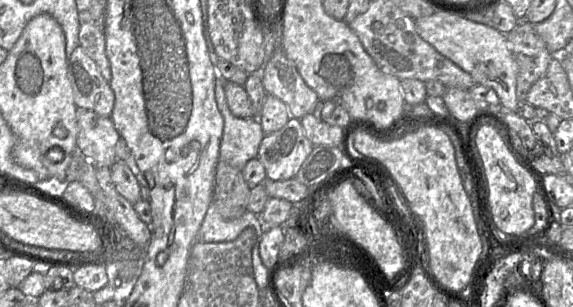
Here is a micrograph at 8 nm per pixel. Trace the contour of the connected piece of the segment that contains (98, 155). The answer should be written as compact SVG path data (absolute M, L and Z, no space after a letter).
M78 108L77 123L78 151L96 166L110 168L117 160L115 149L121 138L111 117L101 116L92 110Z

